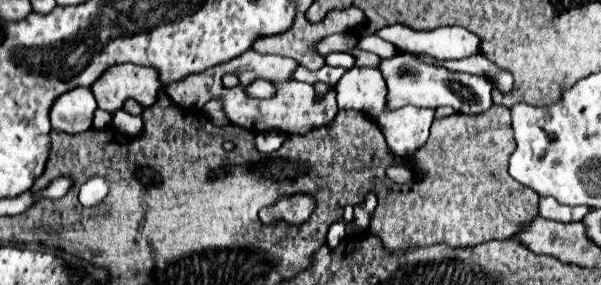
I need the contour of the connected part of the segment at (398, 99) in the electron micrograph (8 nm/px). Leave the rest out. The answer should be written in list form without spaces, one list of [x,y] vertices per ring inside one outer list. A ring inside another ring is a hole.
[[[401,52],[395,58],[381,60],[379,70],[386,82],[387,105],[390,110],[413,104],[419,108],[451,106],[461,114],[479,114],[491,106],[491,82],[487,78],[467,72],[449,72],[443,66],[427,64],[409,52]],[[467,92],[471,92],[471,96]]]

